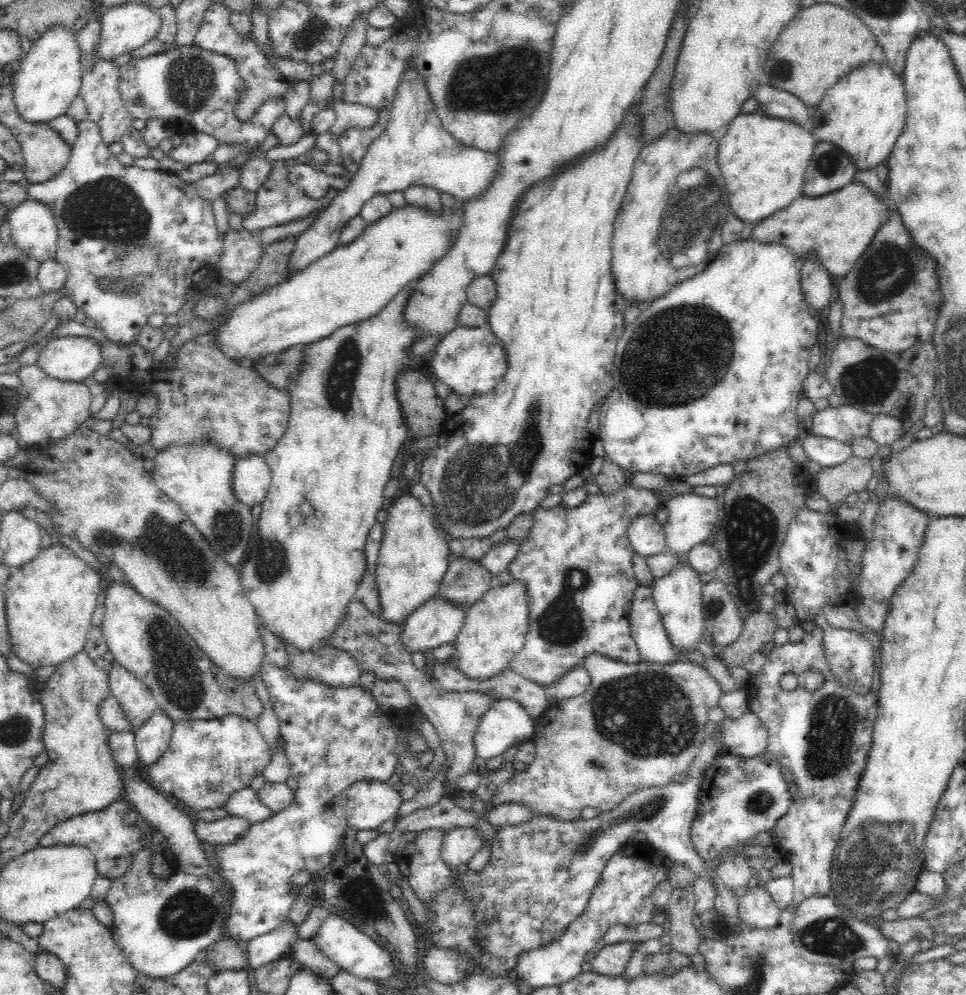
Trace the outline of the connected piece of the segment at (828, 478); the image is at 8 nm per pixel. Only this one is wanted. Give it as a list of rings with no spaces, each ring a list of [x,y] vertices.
[[[854,455],[836,467],[821,467],[815,475],[817,490],[827,498],[830,506],[840,504],[852,492],[860,492],[866,488],[872,476],[869,460]]]

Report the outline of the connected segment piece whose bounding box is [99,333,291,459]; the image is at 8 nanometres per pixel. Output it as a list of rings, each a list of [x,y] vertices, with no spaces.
[[[204,333],[189,340],[177,352],[174,360],[154,360],[152,353],[146,353],[136,343],[120,345],[107,341],[101,346],[103,364],[114,368],[115,376],[120,380],[136,380],[136,386],[144,386],[159,398],[158,410],[150,417],[151,443],[154,448],[160,450],[168,444],[186,444],[186,442],[198,442],[200,438],[206,438],[219,444],[235,458],[244,456],[265,455],[276,446],[289,423],[291,400],[288,392],[280,391],[266,385],[262,377],[256,375],[253,368],[244,368],[230,360],[219,347],[215,333]]]

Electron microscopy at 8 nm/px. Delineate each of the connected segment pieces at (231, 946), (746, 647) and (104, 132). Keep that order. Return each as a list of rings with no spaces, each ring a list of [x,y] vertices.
[[[224,936],[212,945],[210,960],[217,971],[242,970],[247,966],[245,946]]]
[[[756,612],[743,622],[740,637],[729,646],[718,649],[718,658],[725,668],[742,667],[751,660],[755,652],[760,651],[778,630],[777,616],[774,613]]]
[[[100,59],[91,71],[83,73],[82,88],[67,112],[67,116],[77,124],[84,120],[93,121],[100,128],[103,141],[108,146],[119,142],[122,136],[128,134],[135,120],[126,109],[118,89],[120,71],[121,66],[117,64],[116,59]]]

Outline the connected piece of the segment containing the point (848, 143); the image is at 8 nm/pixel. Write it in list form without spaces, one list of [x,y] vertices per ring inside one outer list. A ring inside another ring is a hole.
[[[884,60],[879,62],[868,62],[864,66],[854,68],[848,72],[848,76],[842,76],[824,96],[824,100],[818,104],[816,112],[811,111],[811,128],[821,141],[836,145],[852,157],[856,162],[857,170],[864,168],[876,168],[879,164],[885,163],[893,145],[897,142],[898,136],[903,132],[907,114],[908,100],[903,77],[896,74],[889,64]]]

